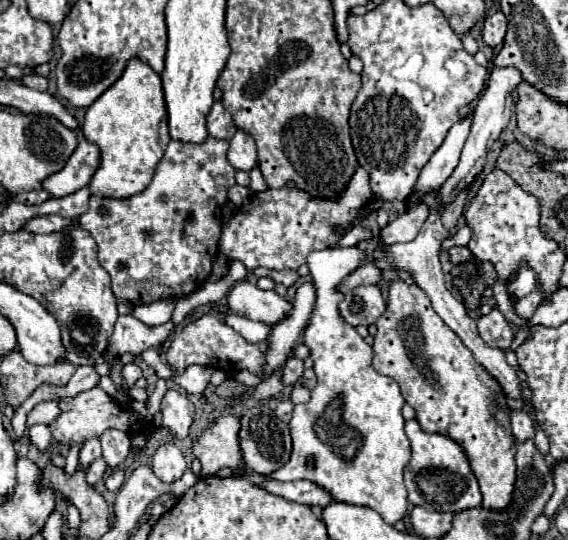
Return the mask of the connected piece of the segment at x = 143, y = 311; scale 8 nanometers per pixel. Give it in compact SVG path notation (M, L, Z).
M161 299L149 305L139 305L133 309L133 317L139 319L141 323L145 323L147 327L157 327L163 325L171 319L175 307L175 299Z

